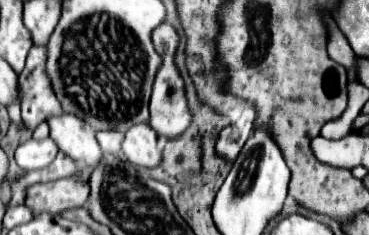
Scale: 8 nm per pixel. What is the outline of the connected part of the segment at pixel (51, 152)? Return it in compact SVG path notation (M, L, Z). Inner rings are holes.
M28 139L26 143L22 143L16 149L16 163L22 171L32 171L32 169L42 169L46 165L50 165L56 157L58 149L56 143L52 143L52 139Z

